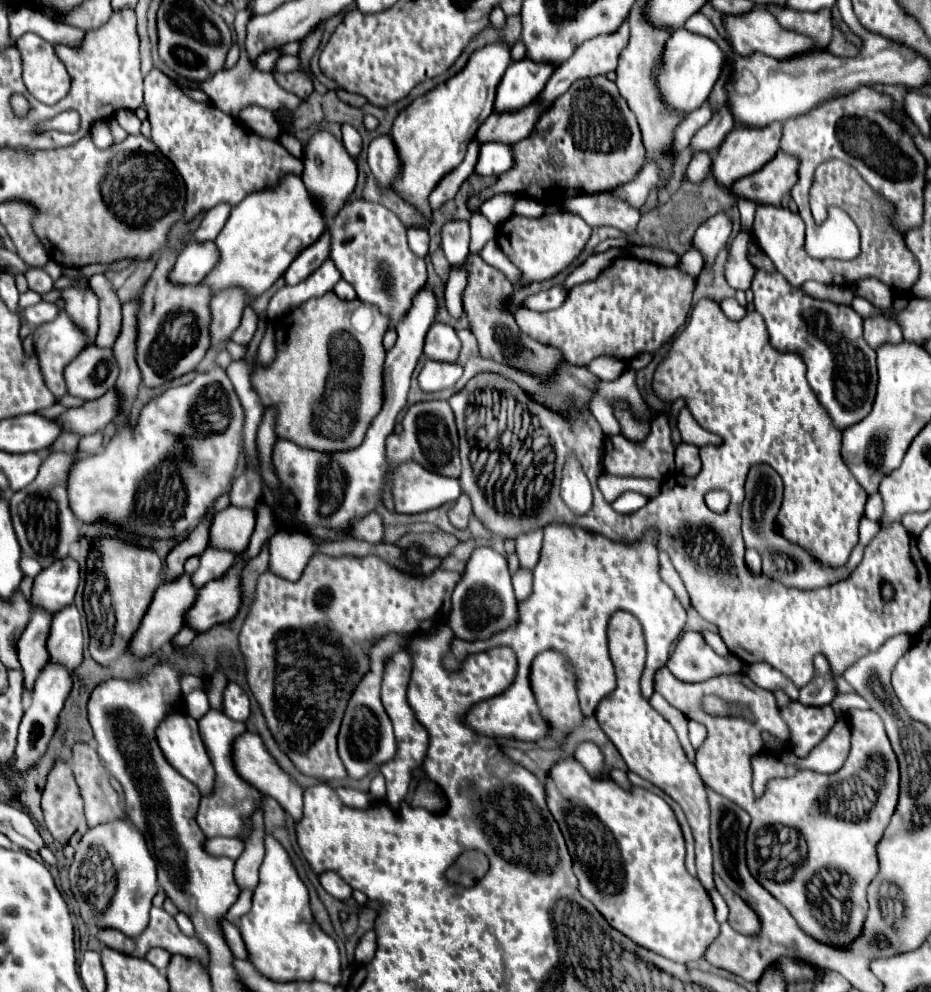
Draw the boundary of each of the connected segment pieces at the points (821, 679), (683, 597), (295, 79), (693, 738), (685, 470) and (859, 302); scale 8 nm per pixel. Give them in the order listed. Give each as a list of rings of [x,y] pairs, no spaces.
[[[824,656],[814,658],[816,664],[816,678],[800,688],[800,698],[798,702],[804,706],[824,706],[830,704],[836,696],[836,678],[830,672],[830,664],[826,662]]]
[[[665,552],[659,553],[659,573],[662,580],[672,588],[683,607],[689,609],[691,603],[686,588]]]
[[[274,72],[274,80],[276,80],[278,86],[282,86],[286,92],[296,94],[300,100],[306,100],[306,98],[314,92],[312,82],[310,82],[308,76],[302,74],[302,72],[288,72],[288,74]]]
[[[690,722],[688,728],[690,728],[690,742],[692,742],[694,750],[698,750],[706,740],[706,728],[702,724],[698,724],[698,722]]]
[[[681,442],[675,449],[675,468],[687,477],[696,476],[701,470],[699,448],[695,445]]]
[[[854,296],[854,300],[852,300],[852,308],[854,308],[862,318],[868,318],[868,316],[880,314],[878,308],[874,308],[868,300],[864,300],[864,298],[860,298],[860,296]]]

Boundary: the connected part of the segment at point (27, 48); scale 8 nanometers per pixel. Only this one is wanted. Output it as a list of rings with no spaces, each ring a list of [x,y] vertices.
[[[24,34],[16,48],[22,54],[24,84],[28,92],[42,104],[56,104],[68,94],[70,76],[56,56],[54,48],[36,34]]]

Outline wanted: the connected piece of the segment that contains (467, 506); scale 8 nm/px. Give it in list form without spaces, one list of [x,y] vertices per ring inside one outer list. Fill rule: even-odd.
[[[462,492],[462,496],[456,500],[454,508],[450,510],[450,520],[452,520],[454,526],[458,526],[458,528],[466,528],[470,516],[472,516],[472,504],[470,504],[468,494]]]

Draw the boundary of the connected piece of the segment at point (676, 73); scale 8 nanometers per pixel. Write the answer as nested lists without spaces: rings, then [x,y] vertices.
[[[686,28],[676,30],[664,50],[662,64],[658,68],[658,88],[664,96],[664,102],[670,104],[678,112],[692,112],[704,104],[710,96],[714,84],[718,82],[724,68],[724,52],[720,46],[706,36],[692,34]]]

